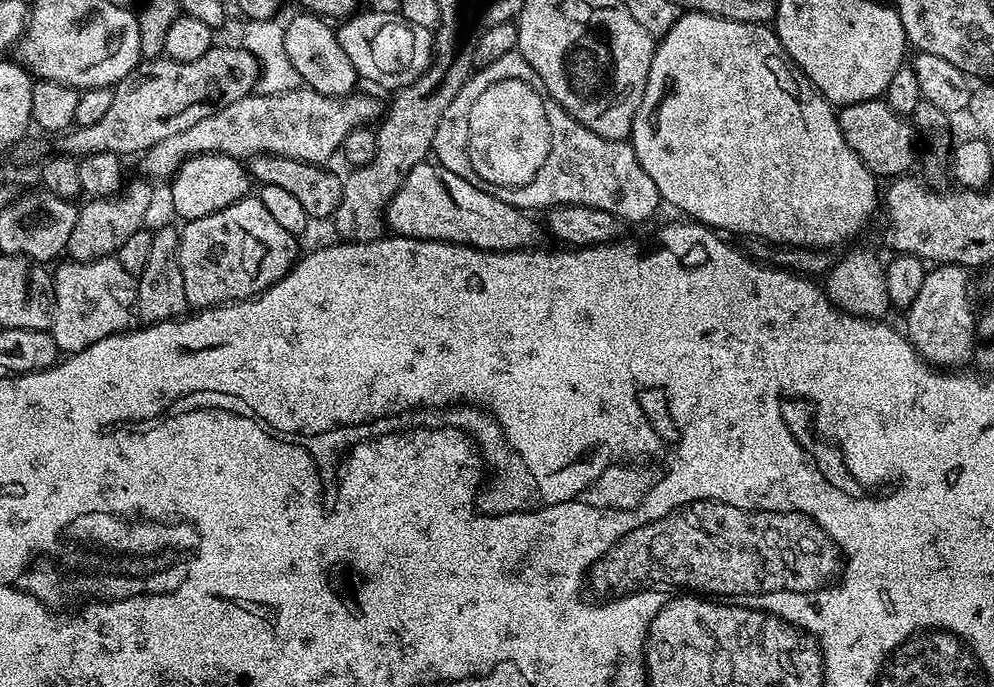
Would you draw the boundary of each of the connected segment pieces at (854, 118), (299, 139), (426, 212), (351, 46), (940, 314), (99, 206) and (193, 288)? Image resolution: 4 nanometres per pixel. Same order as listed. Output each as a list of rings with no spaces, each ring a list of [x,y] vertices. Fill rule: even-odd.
[[[884,98],[843,105],[837,111],[836,121],[846,138],[846,146],[858,154],[858,158],[877,178],[895,178],[913,171],[916,164],[917,129],[911,119],[901,118]]]
[[[299,86],[286,93],[244,96],[238,102],[230,102],[230,106],[210,114],[210,118],[202,118],[202,122],[194,122],[194,126],[182,130],[182,134],[162,138],[154,146],[147,148],[139,157],[140,168],[145,172],[141,173],[152,182],[164,179],[167,181],[176,175],[177,170],[184,165],[184,161],[191,156],[201,156],[211,152],[223,156],[233,156],[234,159],[241,162],[247,161],[253,156],[281,156],[291,160],[301,160],[307,164],[327,165],[329,163],[327,160],[332,155],[335,157],[339,153],[346,134],[350,134],[356,128],[371,125],[373,123],[371,120],[375,121],[381,115],[382,104],[379,104],[374,97],[356,95],[327,96],[318,94],[313,88]]]
[[[425,162],[414,166],[410,174],[400,184],[400,189],[388,203],[386,224],[395,235],[410,236],[413,240],[441,240],[447,244],[464,244],[467,248],[477,248],[483,252],[518,252],[531,249],[540,240],[542,228],[531,220],[529,213],[523,208],[515,208],[513,204],[502,202],[502,198],[494,198],[466,182],[466,178],[458,178],[450,170],[446,170],[439,162]]]
[[[360,10],[341,24],[344,25],[336,28],[338,46],[342,46],[346,58],[350,58],[350,66],[354,66],[361,81],[369,80],[380,88],[399,90],[410,86],[410,82],[419,78],[434,59],[433,29],[410,22],[399,11],[378,13]]]
[[[938,264],[925,271],[922,290],[914,294],[914,302],[906,310],[908,341],[927,364],[941,370],[956,370],[973,359],[976,346],[977,309],[972,309],[968,293],[969,269],[961,264]]]
[[[129,179],[123,185],[122,191],[115,196],[89,199],[87,201],[89,204],[77,211],[74,230],[70,230],[70,242],[66,249],[67,255],[75,263],[85,264],[107,256],[115,257],[122,242],[126,242],[130,234],[141,231],[145,227],[144,219],[147,218],[148,211],[152,208],[153,185],[147,179],[139,179],[132,181]]]
[[[252,194],[226,206],[226,210],[206,214],[206,218],[189,220],[183,227],[179,229],[178,258],[182,266],[182,283],[186,285],[188,306],[192,310],[215,308],[259,296],[271,284],[278,283],[298,259],[297,237],[291,232],[282,230],[282,226],[278,226],[278,222],[274,222],[274,218],[266,210],[266,206],[262,206],[260,199]]]

